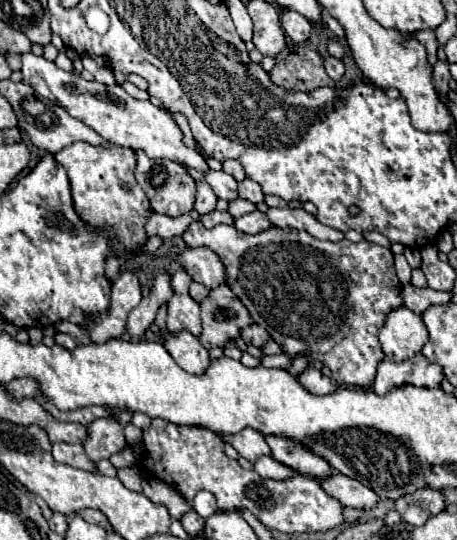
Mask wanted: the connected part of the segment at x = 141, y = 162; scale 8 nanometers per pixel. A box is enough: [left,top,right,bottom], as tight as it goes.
[136,150,196,216]

